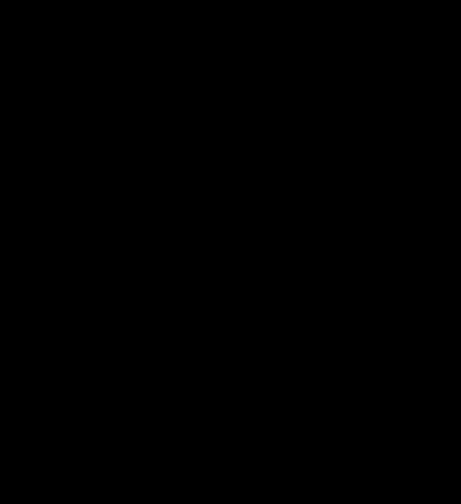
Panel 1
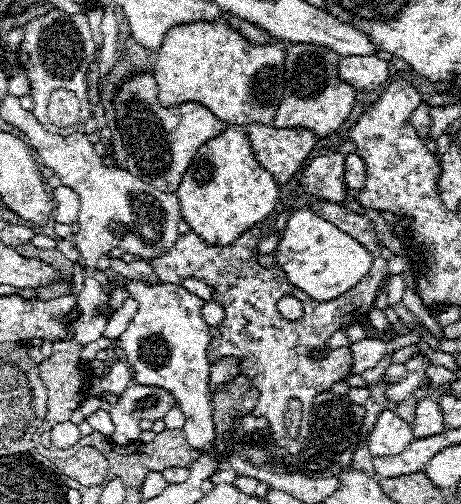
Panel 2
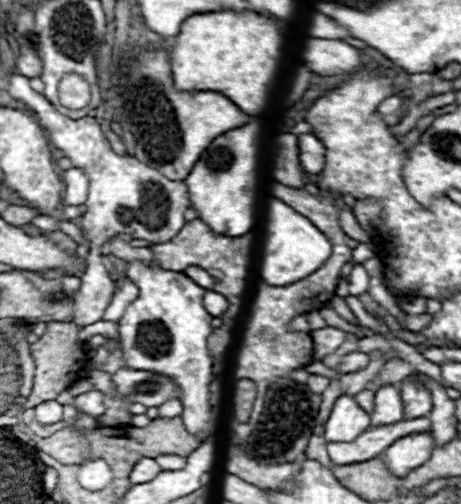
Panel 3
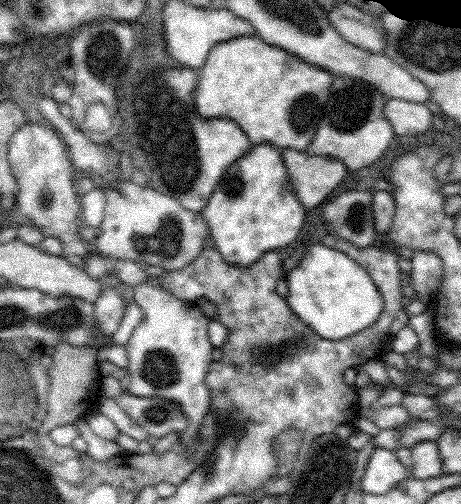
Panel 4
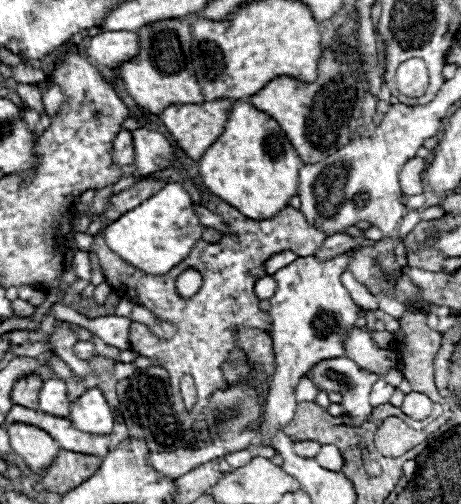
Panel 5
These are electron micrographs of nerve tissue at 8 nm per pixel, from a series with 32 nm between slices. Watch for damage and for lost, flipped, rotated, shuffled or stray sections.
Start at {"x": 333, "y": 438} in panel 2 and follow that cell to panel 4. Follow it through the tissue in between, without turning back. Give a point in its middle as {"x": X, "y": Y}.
{"x": 320, "y": 491}

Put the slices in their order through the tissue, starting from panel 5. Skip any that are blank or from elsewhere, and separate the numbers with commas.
5, 2, 3, 4

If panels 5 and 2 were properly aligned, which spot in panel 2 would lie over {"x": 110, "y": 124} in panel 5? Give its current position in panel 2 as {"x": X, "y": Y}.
{"x": 366, "y": 148}

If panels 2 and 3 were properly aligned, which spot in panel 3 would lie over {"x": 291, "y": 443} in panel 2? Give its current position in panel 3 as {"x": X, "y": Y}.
{"x": 241, "y": 424}

